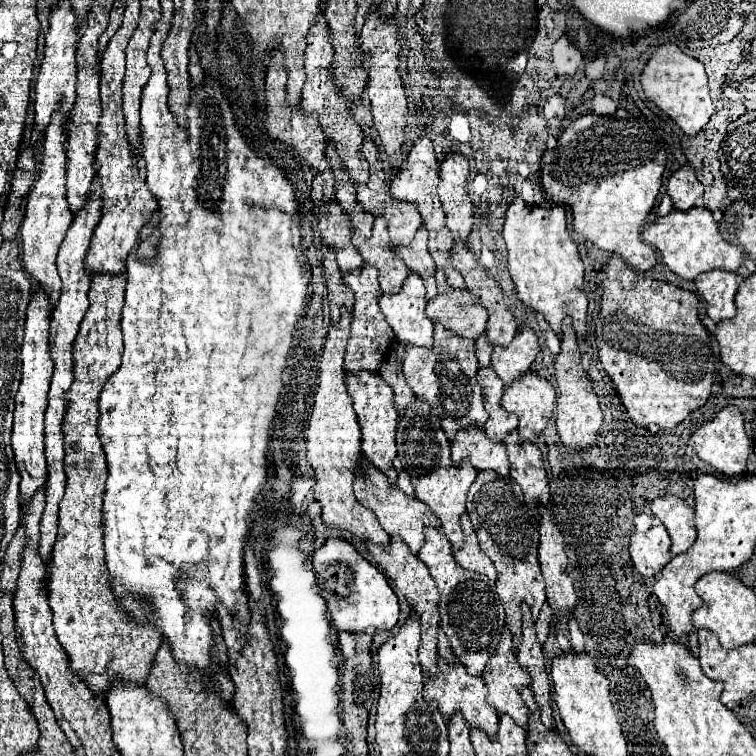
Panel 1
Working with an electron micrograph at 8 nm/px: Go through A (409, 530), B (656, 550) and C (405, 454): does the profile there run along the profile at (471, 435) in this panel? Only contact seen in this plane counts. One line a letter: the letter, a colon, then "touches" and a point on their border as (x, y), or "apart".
A: apart
B: apart
C: touches (462, 462)

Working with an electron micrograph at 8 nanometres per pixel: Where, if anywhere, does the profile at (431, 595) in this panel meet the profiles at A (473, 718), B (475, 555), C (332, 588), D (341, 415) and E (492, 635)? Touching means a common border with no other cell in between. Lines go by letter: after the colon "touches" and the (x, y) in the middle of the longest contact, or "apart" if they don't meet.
A: touches (438, 670)
B: apart
C: touches (386, 576)
D: touches (381, 545)
E: touches (436, 587)

